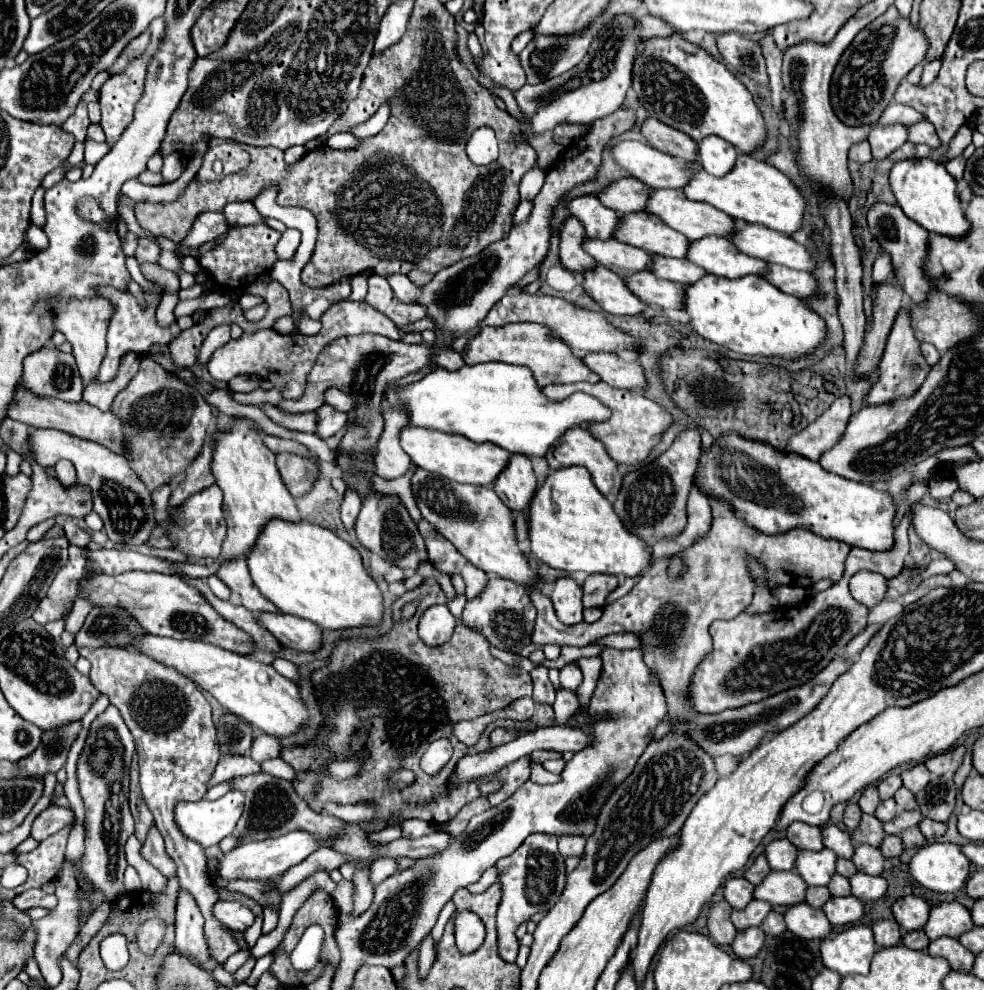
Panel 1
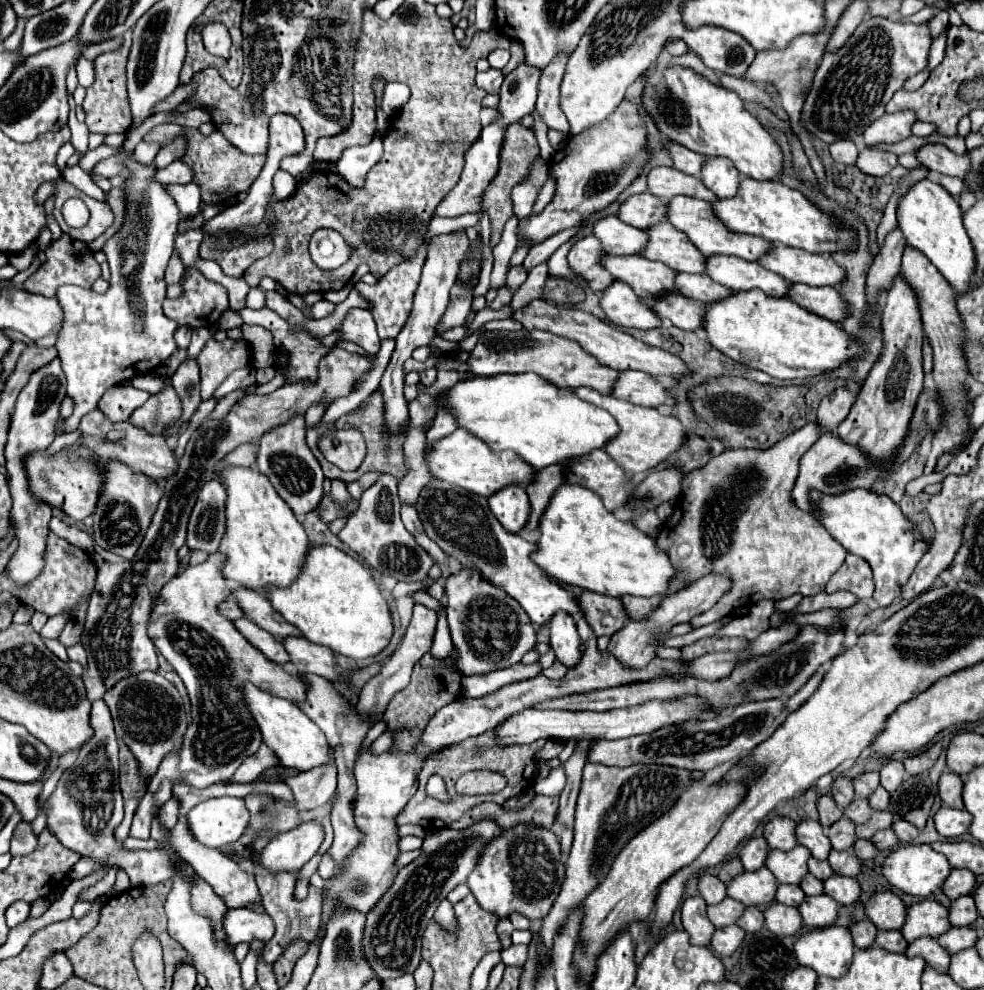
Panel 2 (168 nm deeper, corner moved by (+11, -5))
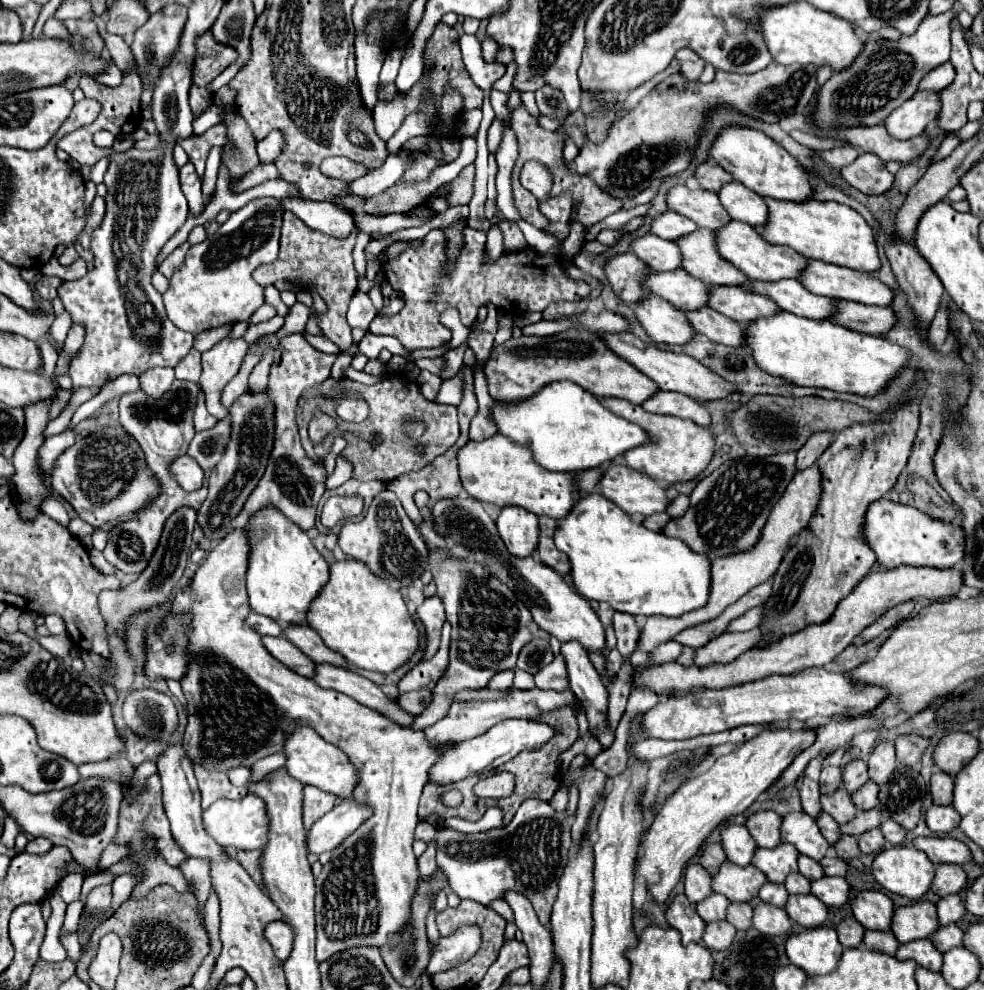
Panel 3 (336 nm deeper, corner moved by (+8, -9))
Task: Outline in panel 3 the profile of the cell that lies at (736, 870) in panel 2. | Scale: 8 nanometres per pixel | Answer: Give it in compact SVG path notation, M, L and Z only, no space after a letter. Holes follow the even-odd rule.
M708 843L704 847L702 857L700 857L700 865L712 875L712 873L718 871L718 867L720 867L722 861L726 861L726 855L722 851L722 845L720 843Z

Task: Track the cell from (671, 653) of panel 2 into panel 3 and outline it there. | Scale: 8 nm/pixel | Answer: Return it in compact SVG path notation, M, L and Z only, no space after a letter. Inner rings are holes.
M758 627L746 633L724 633L712 639L708 645L700 647L694 657L694 663L700 667L708 667L714 663L730 663L740 653L744 653L750 645L754 645L760 637L762 633Z

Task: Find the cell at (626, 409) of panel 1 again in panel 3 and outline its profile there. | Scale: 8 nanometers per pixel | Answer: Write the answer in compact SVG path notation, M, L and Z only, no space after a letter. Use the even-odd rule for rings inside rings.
M602 399L602 405L606 405L612 413L644 427L656 439L654 443L648 443L624 453L628 467L648 473L656 481L662 481L668 485L692 481L706 469L706 465L714 457L714 435L710 433L708 427L700 427L694 421L672 417L672 415L652 415L642 407L636 407L624 399Z

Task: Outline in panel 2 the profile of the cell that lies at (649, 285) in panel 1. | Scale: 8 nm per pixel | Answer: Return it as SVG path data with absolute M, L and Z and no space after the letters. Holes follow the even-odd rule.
M665 293L661 301L649 299L649 305L653 305L653 311L663 319L671 319L671 323L679 329L697 331L701 329L701 317L705 313L705 303L697 303L689 297L683 297L679 293Z

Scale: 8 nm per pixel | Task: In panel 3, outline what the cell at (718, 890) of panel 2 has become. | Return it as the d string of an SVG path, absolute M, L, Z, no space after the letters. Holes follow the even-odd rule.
M688 865L684 871L684 895L688 901L698 903L712 893L712 877L702 865Z

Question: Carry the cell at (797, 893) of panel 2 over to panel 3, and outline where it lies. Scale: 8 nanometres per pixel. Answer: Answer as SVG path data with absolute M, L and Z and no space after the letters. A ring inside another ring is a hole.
M766 881L762 887L760 887L760 893L758 897L766 903L772 903L772 905L778 905L778 907L784 907L786 899L788 899L788 891L784 889L784 885L776 885L772 881Z

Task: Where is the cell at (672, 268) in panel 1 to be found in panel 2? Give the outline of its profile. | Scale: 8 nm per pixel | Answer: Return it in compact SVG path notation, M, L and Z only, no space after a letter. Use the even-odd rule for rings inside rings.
M677 273L677 291L685 297L691 297L695 301L703 301L703 303L713 303L719 301L723 297L727 297L731 291L725 289L723 285L711 281L709 275L705 273Z

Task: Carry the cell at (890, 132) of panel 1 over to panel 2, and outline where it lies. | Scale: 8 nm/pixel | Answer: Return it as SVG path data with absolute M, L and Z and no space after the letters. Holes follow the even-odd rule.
M901 111L901 113L885 113L877 121L873 121L865 133L865 145L877 147L879 143L899 143L911 135L911 125L915 123L913 111Z

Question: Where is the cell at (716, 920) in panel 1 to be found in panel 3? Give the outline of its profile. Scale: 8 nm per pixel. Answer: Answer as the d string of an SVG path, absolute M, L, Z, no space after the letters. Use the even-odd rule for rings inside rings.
M676 895L666 909L666 921L670 927L678 929L682 943L700 943L706 923L696 913L696 905L686 899L686 895Z

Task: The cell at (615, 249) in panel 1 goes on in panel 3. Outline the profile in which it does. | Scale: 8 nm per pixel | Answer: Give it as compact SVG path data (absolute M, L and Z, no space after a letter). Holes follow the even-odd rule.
M684 269L650 273L646 285L654 295L670 301L676 309L696 311L708 307L710 287Z

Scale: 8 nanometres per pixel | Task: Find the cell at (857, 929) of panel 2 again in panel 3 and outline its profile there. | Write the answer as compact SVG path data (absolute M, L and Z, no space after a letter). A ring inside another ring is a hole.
M842 919L836 925L836 933L838 933L838 941L842 947L858 947L862 945L862 937L864 937L864 927L856 921L856 919Z

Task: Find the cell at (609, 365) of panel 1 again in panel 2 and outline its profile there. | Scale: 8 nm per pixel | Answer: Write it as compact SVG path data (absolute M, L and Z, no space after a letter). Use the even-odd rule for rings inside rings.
M619 371L611 395L643 407L659 407L673 403L667 391L657 385L651 375L641 371Z

